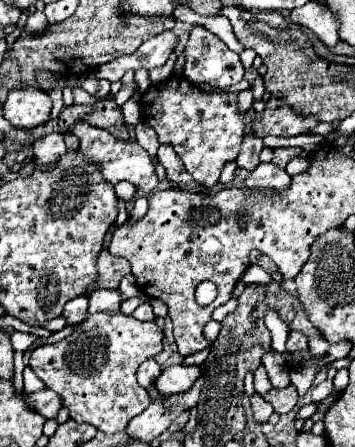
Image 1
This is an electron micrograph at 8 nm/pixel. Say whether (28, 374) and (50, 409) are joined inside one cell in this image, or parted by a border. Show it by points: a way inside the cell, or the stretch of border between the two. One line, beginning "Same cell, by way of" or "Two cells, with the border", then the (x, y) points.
Two cells, with the border (26, 395), (31, 395), (31, 393), (35, 393), (35, 391), (41, 391), (41, 389), (47, 388)

